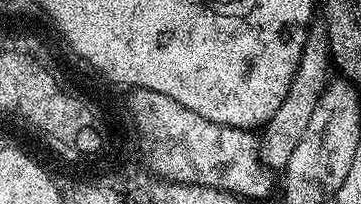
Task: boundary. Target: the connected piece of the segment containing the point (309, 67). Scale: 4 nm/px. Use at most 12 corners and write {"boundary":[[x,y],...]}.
{"boundary":[[324,24],[310,26],[287,95],[262,132],[264,167],[284,170],[329,77]]}

